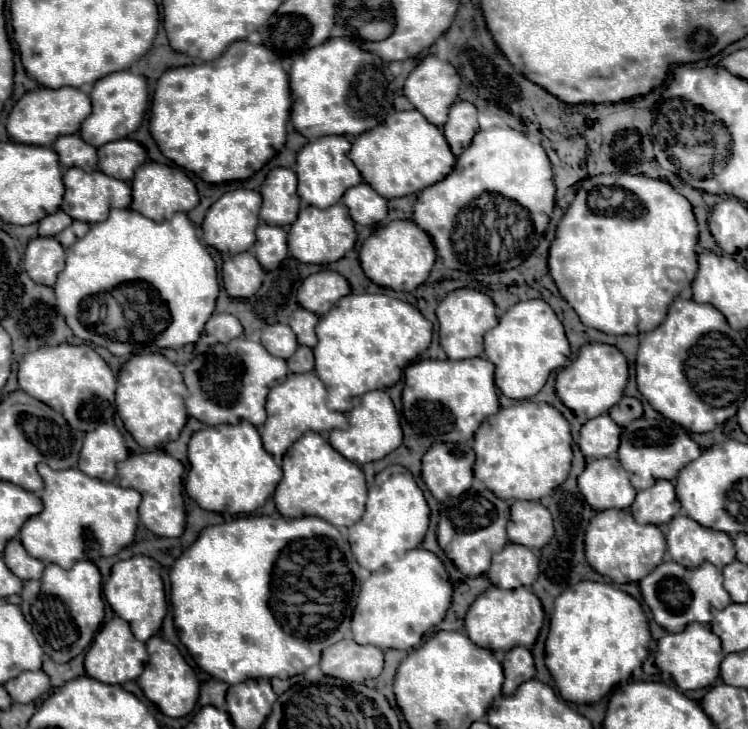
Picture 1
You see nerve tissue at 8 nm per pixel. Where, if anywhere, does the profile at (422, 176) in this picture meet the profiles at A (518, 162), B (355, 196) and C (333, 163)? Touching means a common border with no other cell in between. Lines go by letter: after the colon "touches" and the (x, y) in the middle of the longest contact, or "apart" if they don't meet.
A: touches (441, 180)
B: touches (375, 190)
C: touches (353, 162)

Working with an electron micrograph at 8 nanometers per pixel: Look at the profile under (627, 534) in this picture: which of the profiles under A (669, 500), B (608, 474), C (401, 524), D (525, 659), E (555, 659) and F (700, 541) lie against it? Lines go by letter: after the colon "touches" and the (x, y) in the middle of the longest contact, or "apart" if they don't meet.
A: touches (642, 523)
B: touches (612, 508)
C: apart
D: apart
E: touches (614, 583)
F: touches (666, 543)

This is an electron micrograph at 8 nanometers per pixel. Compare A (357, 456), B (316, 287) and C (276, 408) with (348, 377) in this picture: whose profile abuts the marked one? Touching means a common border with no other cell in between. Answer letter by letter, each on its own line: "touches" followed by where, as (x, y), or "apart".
A: touches (362, 395)
B: touches (335, 304)
C: touches (326, 394)

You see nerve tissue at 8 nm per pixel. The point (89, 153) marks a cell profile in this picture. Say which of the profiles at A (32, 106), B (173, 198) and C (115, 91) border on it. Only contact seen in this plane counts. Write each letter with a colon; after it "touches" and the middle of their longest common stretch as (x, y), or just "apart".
A: touches (62, 135)
B: apart
C: touches (86, 141)

